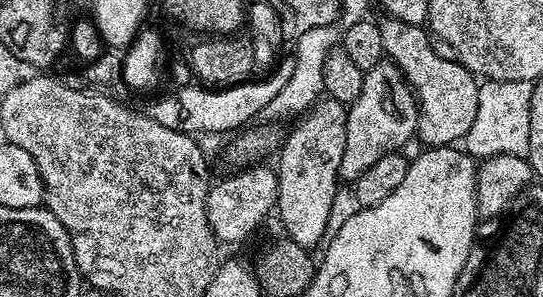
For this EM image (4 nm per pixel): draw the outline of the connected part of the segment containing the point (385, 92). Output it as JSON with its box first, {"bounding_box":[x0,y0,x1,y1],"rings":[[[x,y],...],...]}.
{"bounding_box":[340,59,417,183],"rings":[[[388,59],[381,60],[378,65],[371,67],[371,71],[364,73],[362,90],[358,95],[358,98],[353,101],[352,104],[348,106],[347,109],[347,144],[343,146],[343,163],[341,164],[341,175],[340,180],[342,182],[349,181],[349,183],[356,182],[359,175],[363,175],[363,171],[367,171],[367,167],[371,167],[371,163],[379,163],[379,159],[383,159],[383,155],[388,153],[395,153],[404,150],[404,145],[408,143],[409,140],[414,140],[415,134],[417,133],[417,97],[413,93],[413,88],[411,88],[406,82],[405,77],[401,73],[401,68],[394,65],[392,61]]]}

